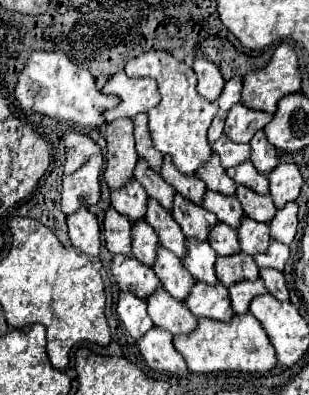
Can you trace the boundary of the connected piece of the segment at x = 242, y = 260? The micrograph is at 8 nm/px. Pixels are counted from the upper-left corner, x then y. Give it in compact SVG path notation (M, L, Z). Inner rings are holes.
M241 250L231 256L217 256L215 274L225 286L231 286L239 280L257 280L259 268L255 266L253 258L249 254L243 254Z

